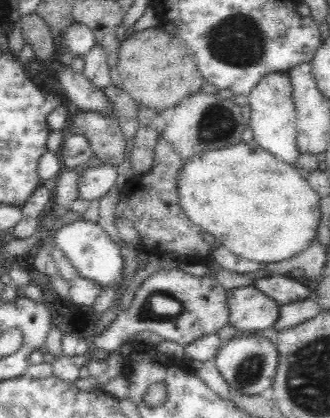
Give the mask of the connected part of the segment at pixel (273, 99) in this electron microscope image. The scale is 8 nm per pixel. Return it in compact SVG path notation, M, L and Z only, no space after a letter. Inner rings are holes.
M288 72L266 75L247 97L252 110L248 128L252 129L256 144L263 150L270 152L276 159L292 166L297 165L298 157L302 153L297 146L296 109Z

